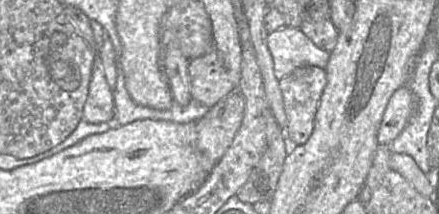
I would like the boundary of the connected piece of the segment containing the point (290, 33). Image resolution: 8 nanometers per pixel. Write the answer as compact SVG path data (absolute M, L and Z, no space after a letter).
M285 26L267 35L274 75L281 80L302 66L325 69L330 53L317 47L299 28Z

